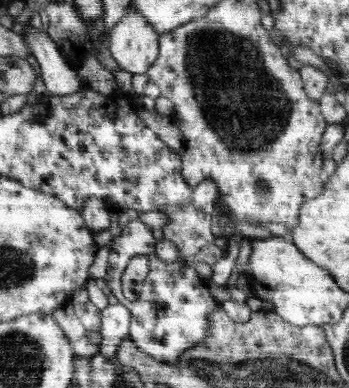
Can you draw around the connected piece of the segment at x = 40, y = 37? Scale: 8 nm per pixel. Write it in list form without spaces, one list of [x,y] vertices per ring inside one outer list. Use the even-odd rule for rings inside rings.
[[[25,22],[24,26],[28,26],[28,29],[22,35],[22,39],[26,41],[28,49],[40,65],[46,92],[57,98],[78,92],[82,83],[77,68],[66,63],[50,34],[42,28],[39,30],[32,28],[28,22]]]

